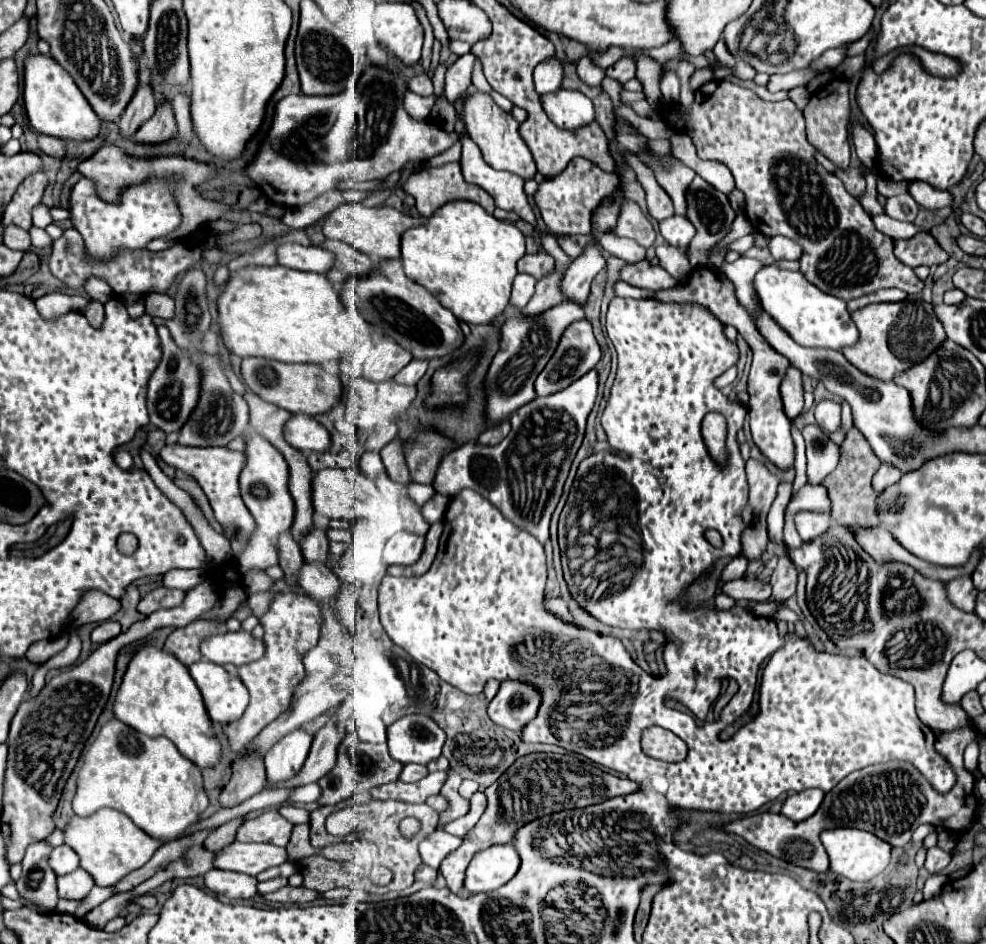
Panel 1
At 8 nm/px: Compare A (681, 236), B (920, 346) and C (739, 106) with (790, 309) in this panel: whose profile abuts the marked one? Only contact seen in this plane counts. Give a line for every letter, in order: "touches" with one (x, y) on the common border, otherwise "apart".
A: apart
B: touches (858, 332)
C: touches (821, 289)

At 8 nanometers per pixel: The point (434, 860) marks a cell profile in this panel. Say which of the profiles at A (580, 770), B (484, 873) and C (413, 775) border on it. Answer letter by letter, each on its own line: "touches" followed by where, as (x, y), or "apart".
A: touches (449, 854)
B: apart
C: apart

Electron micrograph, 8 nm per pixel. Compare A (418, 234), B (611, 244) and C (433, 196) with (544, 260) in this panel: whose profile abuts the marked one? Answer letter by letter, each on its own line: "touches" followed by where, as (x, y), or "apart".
A: touches (517, 262)
B: apart
C: apart

